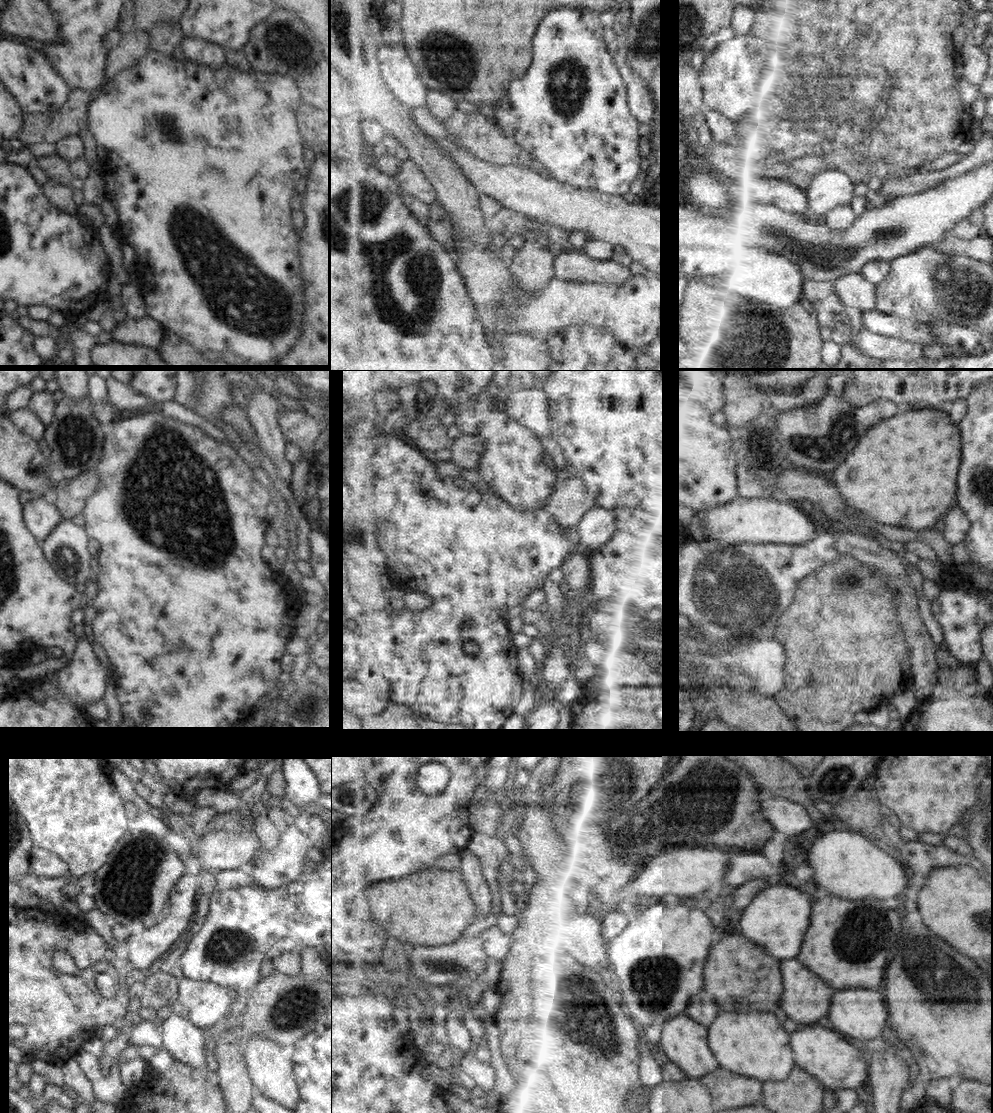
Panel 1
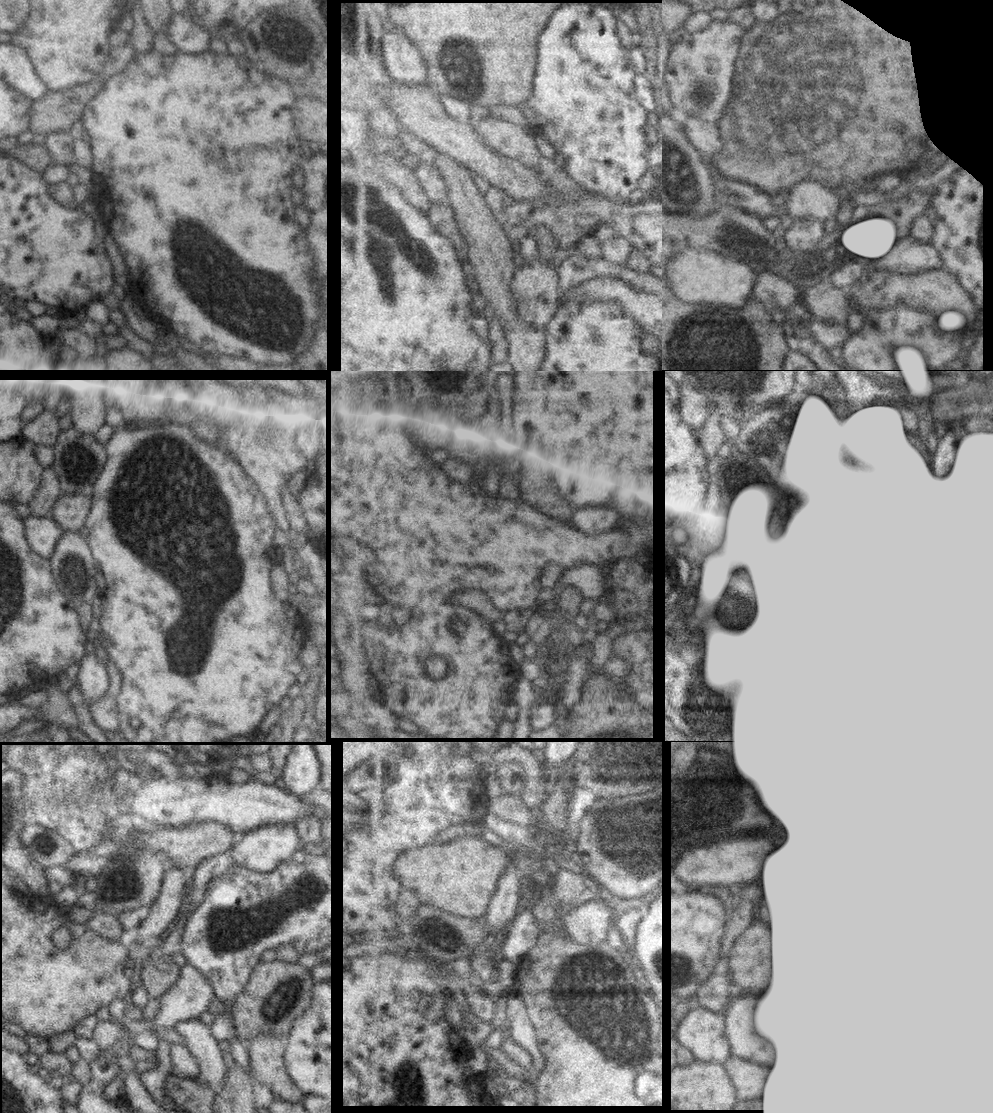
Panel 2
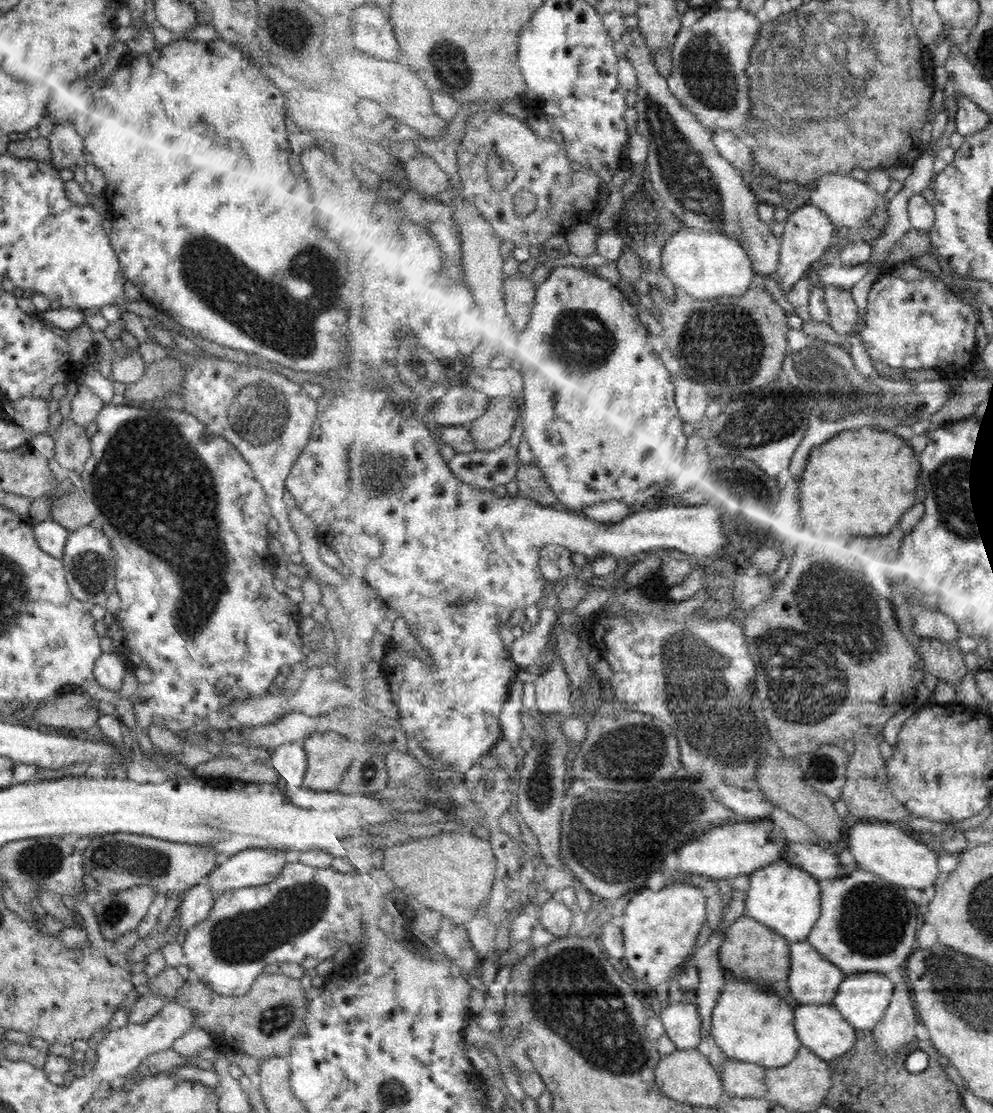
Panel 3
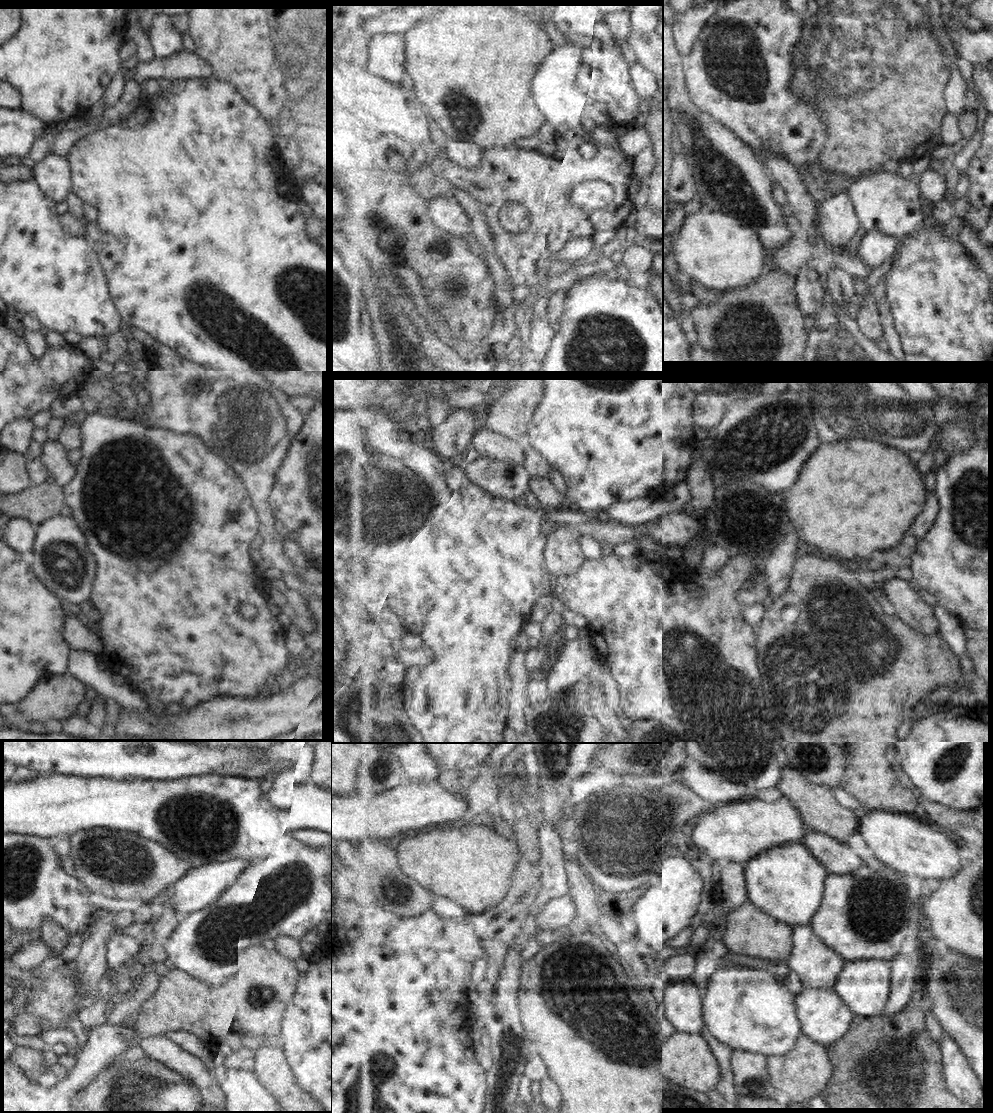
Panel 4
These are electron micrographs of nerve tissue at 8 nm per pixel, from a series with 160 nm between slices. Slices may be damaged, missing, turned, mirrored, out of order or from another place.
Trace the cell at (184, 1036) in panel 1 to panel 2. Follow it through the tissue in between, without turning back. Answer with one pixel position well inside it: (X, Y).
(196, 1034)

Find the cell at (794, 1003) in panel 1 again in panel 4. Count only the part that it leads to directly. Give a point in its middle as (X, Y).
(816, 962)

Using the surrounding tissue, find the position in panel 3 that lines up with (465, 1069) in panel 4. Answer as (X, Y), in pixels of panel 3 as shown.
(473, 1093)

